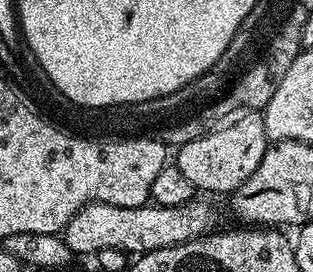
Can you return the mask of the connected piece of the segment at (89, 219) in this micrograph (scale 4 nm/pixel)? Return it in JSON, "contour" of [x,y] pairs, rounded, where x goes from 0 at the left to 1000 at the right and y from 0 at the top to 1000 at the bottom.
{"contour":[[[617,728],[601,750],[505,765],[476,743],[450,765],[364,757],[361,750],[281,750],[201,846],[204,886],[233,934],[281,926],[304,934],[313,919],[390,919],[412,934],[444,934],[479,919],[518,919],[530,904],[569,904],[581,890],[629,882],[658,868],[693,835],[690,779],[652,728]]]}

